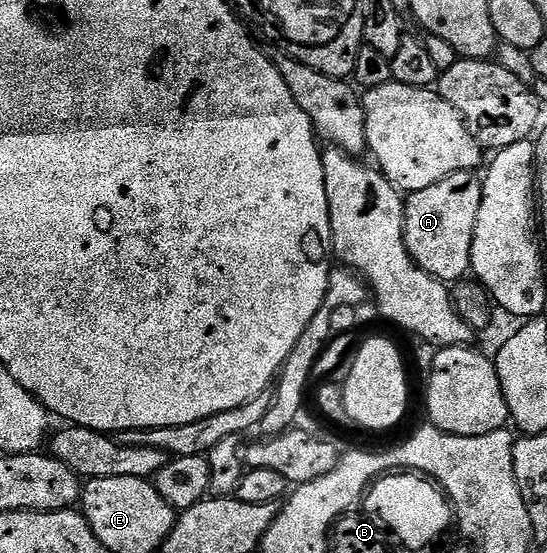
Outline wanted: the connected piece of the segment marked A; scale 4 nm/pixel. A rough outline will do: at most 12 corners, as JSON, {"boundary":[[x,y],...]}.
{"boundary":[[458,171],[406,196],[403,240],[448,285],[471,271],[483,181]]}

